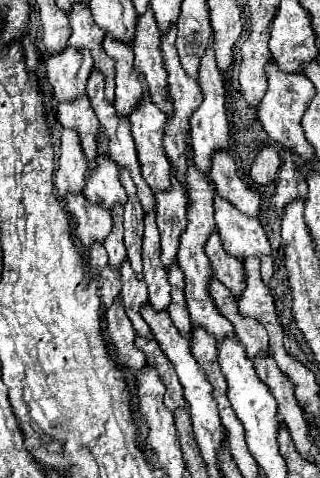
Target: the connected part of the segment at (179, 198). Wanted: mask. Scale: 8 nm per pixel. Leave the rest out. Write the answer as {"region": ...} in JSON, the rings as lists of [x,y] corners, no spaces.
{"region":[[[171,169],[171,187],[155,193],[157,201],[157,227],[161,233],[161,261],[169,267],[177,257],[179,237],[187,225],[187,197],[185,187],[177,181],[175,169]]]}

